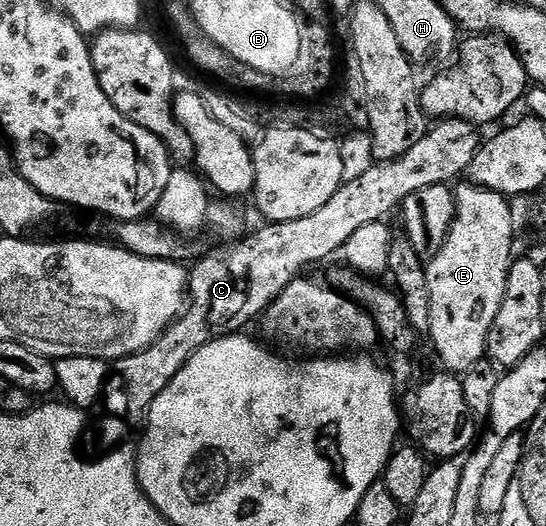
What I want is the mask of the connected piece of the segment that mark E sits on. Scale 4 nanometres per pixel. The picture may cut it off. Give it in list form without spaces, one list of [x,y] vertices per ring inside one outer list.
[[[473,184],[465,185],[454,190],[454,219],[446,243],[436,257],[429,259],[425,267],[431,310],[428,337],[434,341],[434,350],[442,361],[441,369],[455,376],[465,374],[477,362],[486,358],[488,332],[492,328],[492,320],[496,320],[496,312],[500,312],[500,304],[504,304],[512,261],[510,249],[516,237],[507,195]]]

